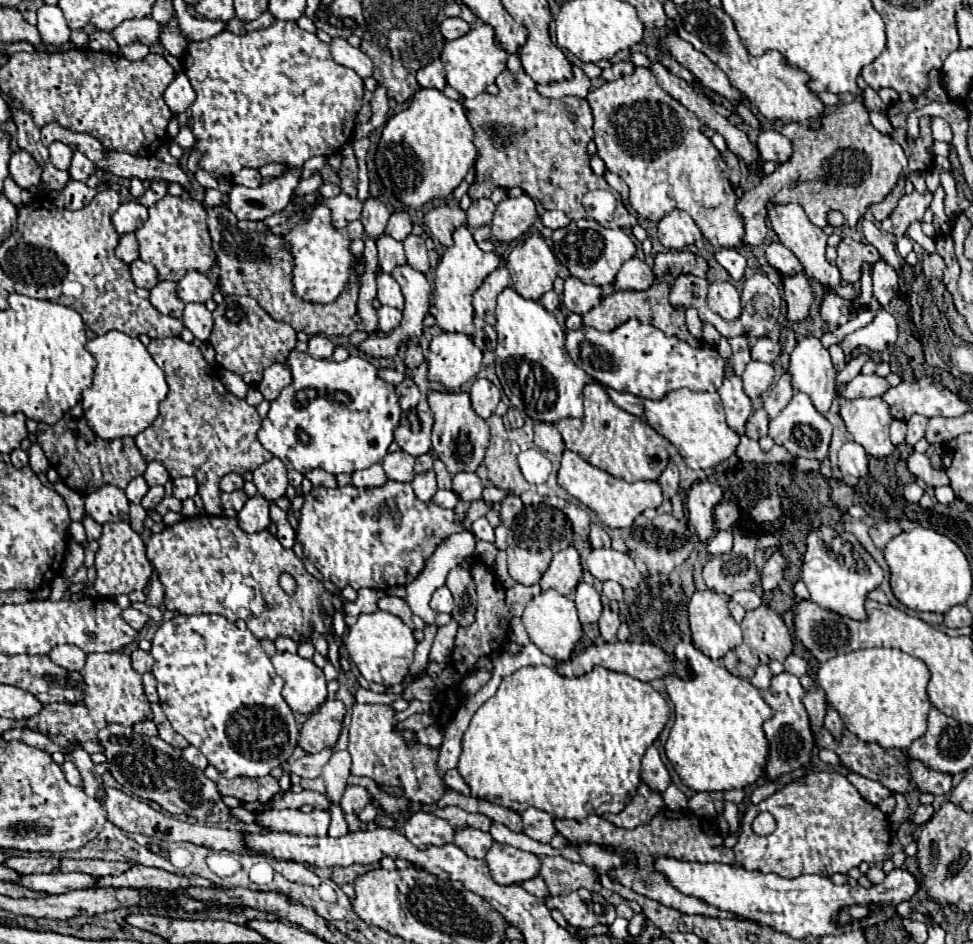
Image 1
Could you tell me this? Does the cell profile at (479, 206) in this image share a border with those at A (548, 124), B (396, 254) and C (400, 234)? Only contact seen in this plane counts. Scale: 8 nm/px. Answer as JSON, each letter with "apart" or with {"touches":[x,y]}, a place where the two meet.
{"A":{"touches":[481,198]},"B":"apart","C":"apart"}

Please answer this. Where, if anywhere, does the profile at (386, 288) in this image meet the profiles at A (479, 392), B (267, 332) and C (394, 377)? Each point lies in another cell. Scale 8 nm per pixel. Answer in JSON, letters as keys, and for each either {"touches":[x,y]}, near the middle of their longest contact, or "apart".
{"A":"apart","B":"apart","C":"apart"}

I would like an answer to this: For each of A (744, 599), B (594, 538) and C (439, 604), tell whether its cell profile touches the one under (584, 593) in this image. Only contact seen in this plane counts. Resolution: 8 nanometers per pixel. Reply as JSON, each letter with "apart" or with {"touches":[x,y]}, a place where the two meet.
{"A":"apart","B":"apart","C":"apart"}

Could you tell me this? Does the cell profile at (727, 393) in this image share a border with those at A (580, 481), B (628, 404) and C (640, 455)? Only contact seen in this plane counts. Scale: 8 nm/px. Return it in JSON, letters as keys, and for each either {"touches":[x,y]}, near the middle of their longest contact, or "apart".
{"A":"apart","B":"apart","C":"apart"}

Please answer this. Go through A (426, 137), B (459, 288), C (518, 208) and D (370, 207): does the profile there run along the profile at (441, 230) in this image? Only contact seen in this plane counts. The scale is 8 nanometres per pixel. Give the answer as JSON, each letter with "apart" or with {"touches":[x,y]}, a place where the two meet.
{"A":{"touches":[437,202]},"B":{"touches":[452,237]},"C":"apart","D":"apart"}

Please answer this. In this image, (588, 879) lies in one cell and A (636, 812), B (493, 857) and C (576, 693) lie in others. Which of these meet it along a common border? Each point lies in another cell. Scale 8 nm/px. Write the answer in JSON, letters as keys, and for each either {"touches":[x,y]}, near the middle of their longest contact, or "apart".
{"A":"apart","B":{"touches":[542,865]},"C":"apart"}

